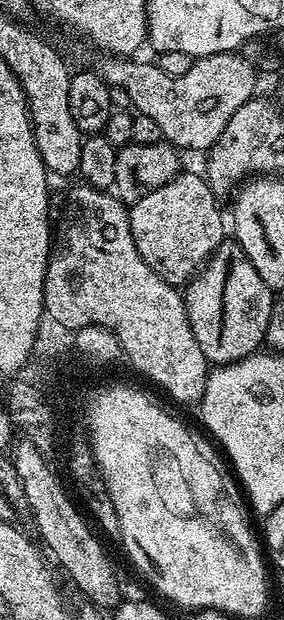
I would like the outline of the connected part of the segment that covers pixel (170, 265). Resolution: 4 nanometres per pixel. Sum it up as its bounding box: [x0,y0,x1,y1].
[130,173,226,289]

